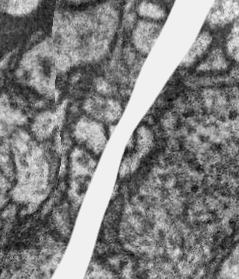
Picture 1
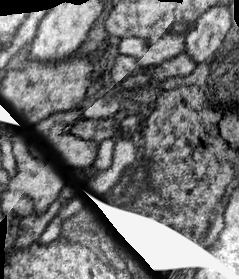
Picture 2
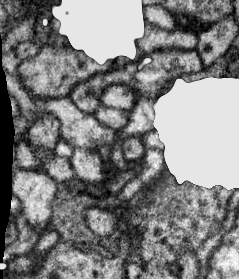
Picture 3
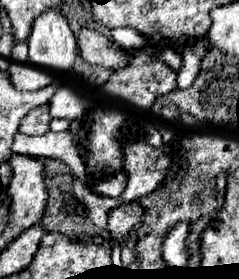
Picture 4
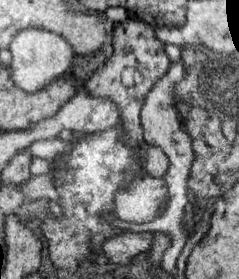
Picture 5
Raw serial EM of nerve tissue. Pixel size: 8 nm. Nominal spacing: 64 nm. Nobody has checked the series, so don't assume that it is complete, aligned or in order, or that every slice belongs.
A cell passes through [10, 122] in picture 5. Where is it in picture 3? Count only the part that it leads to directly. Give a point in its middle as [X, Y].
[52, 74]

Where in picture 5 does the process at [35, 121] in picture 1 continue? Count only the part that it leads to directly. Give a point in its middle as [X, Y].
[18, 172]

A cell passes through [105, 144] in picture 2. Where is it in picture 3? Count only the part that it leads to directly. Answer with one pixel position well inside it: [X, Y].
[134, 150]

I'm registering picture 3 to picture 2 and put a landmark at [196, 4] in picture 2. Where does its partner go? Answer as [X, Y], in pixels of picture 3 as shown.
[208, 4]

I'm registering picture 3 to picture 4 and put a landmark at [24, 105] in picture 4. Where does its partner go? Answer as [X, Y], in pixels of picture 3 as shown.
[31, 117]

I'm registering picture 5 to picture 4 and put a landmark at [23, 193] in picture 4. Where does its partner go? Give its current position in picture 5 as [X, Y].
[18, 243]

